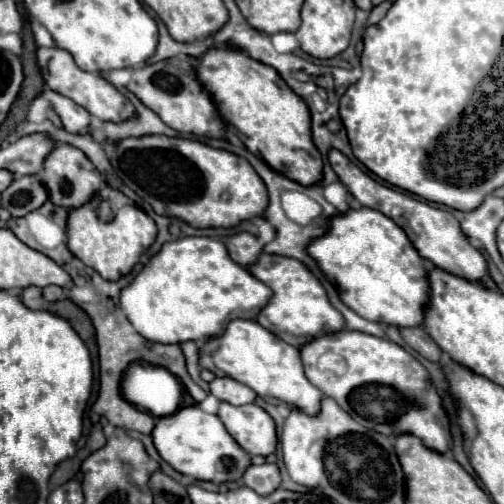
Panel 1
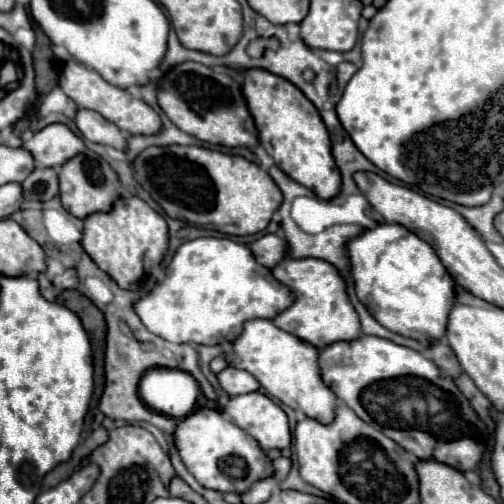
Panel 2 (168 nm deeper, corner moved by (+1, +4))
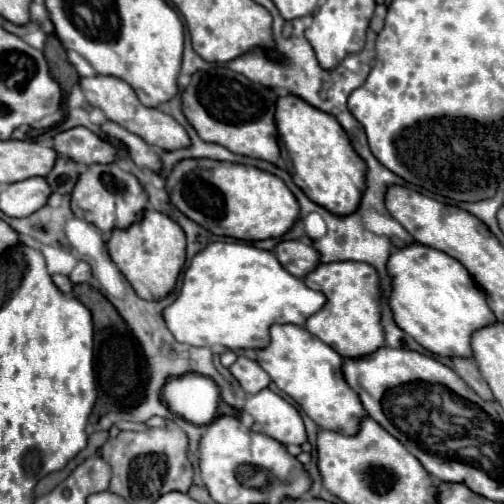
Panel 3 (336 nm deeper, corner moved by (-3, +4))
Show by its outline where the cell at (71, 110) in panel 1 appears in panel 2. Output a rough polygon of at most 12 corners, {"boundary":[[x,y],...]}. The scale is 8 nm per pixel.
{"boundary":[[80,109],[76,125],[86,141],[124,151],[122,133],[100,113]]}

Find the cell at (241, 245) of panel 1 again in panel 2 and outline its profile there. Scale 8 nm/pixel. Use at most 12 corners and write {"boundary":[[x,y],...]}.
{"boundary":[[264,235],[250,245],[258,263],[274,269],[288,255],[284,239]]}

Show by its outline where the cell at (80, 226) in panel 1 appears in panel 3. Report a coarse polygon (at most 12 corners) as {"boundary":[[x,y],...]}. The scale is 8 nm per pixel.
{"boundary":[[146,209],[106,249],[136,295],[164,299],[186,263],[184,231]]}

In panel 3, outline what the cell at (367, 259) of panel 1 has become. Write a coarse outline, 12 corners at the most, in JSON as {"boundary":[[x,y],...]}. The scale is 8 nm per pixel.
{"boundary":[[416,241],[390,253],[396,325],[470,357],[496,321],[460,261]]}

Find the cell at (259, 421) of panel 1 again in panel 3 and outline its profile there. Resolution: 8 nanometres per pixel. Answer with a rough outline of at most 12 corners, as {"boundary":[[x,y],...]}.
{"boundary":[[270,389],[250,395],[244,413],[262,433],[302,445],[300,413]]}

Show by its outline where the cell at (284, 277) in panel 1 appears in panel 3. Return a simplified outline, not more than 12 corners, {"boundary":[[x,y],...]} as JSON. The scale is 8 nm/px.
{"boundary":[[320,263],[304,277],[326,295],[304,329],[342,357],[384,345],[378,273]]}

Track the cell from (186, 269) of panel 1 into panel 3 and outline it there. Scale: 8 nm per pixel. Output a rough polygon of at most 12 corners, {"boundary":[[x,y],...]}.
{"boundary":[[208,243],[162,319],[192,347],[260,349],[324,295],[248,243]]}

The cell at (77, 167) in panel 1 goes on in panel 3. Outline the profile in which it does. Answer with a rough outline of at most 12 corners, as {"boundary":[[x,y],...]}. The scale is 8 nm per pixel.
{"boundary":[[116,163],[88,165],[70,203],[108,233],[124,229],[148,197]]}

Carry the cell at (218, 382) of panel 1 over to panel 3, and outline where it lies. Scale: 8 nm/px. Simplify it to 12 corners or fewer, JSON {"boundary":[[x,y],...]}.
{"boundary":[[250,357],[230,367],[250,395],[266,389],[268,373]]}

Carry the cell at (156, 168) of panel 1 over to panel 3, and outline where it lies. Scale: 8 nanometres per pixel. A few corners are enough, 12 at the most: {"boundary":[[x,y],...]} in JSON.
{"boundary":[[182,159],[170,203],[216,235],[282,237],[284,181],[252,165]]}

